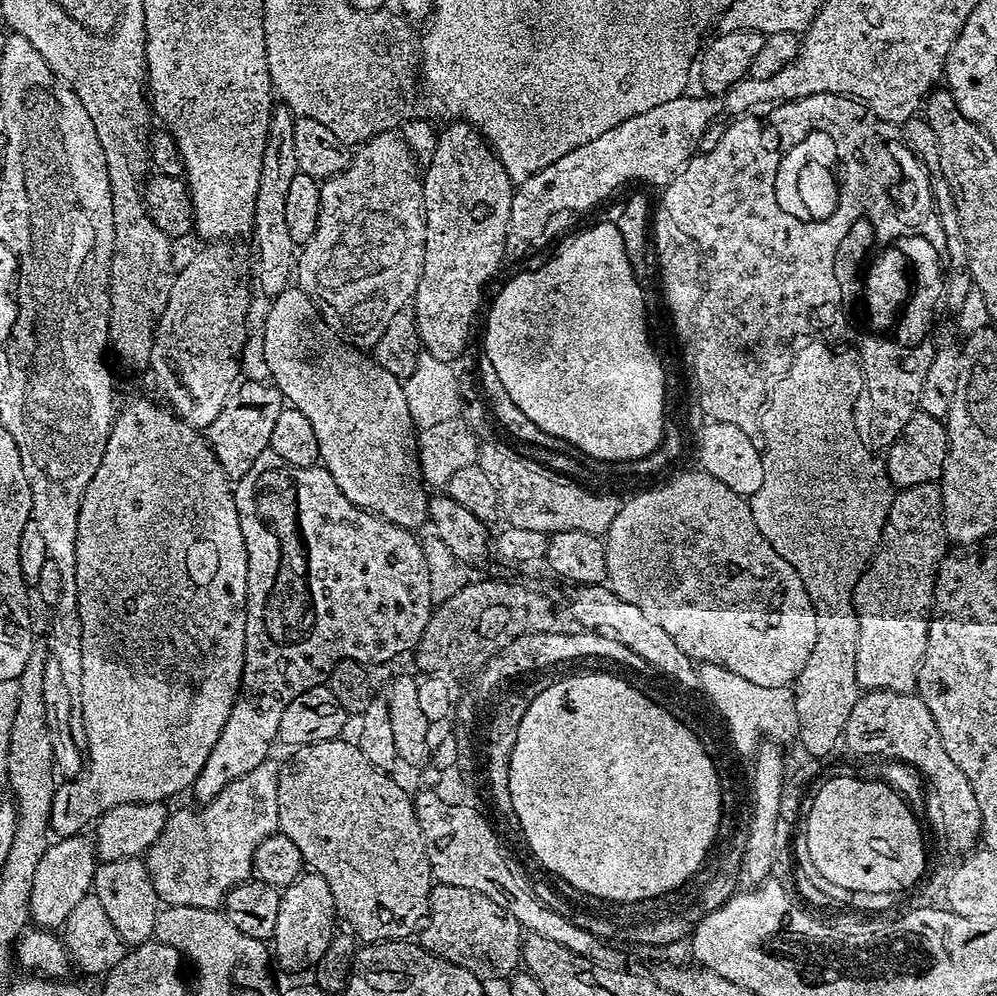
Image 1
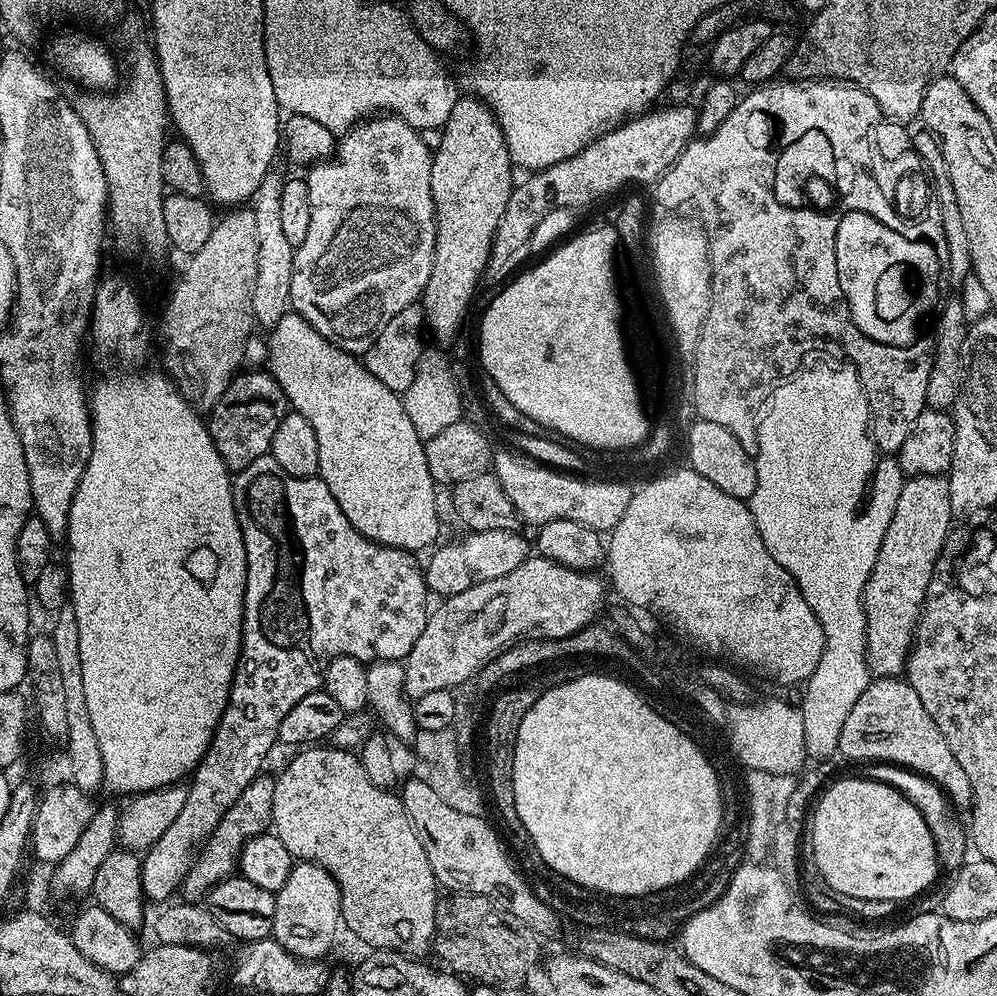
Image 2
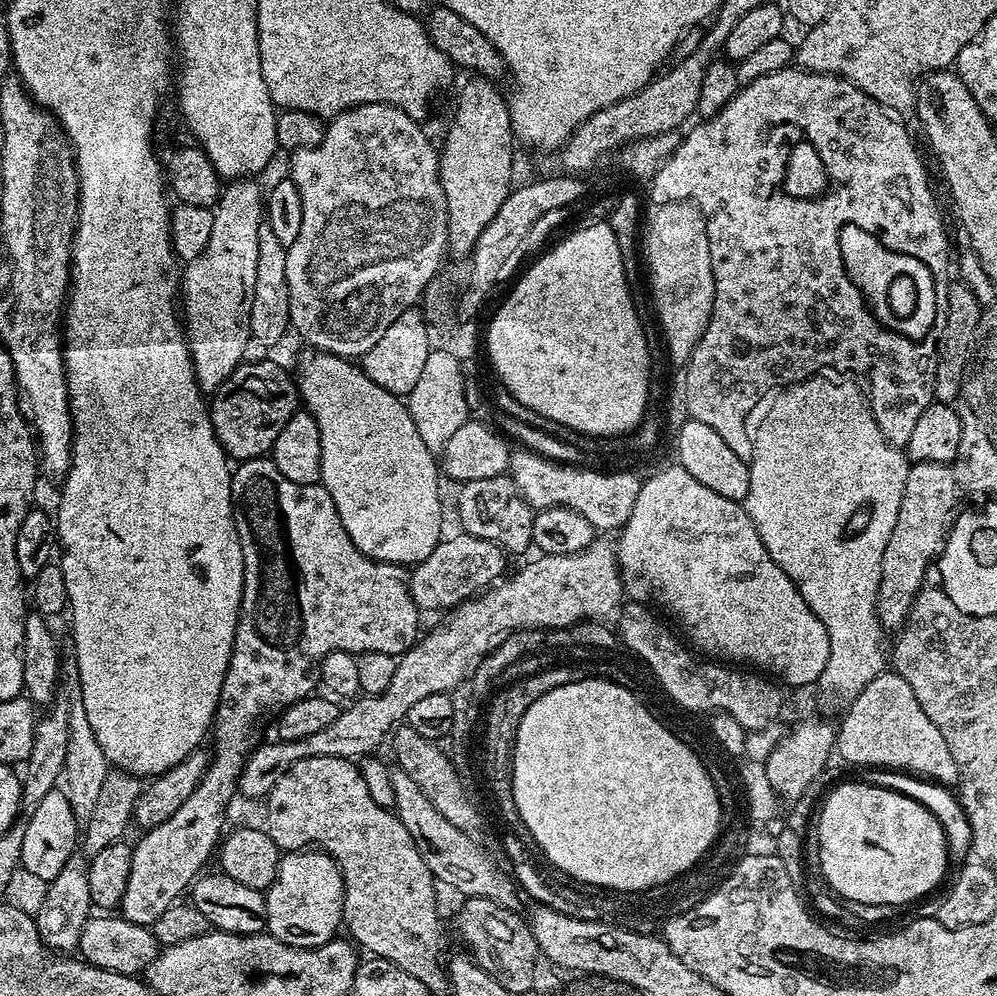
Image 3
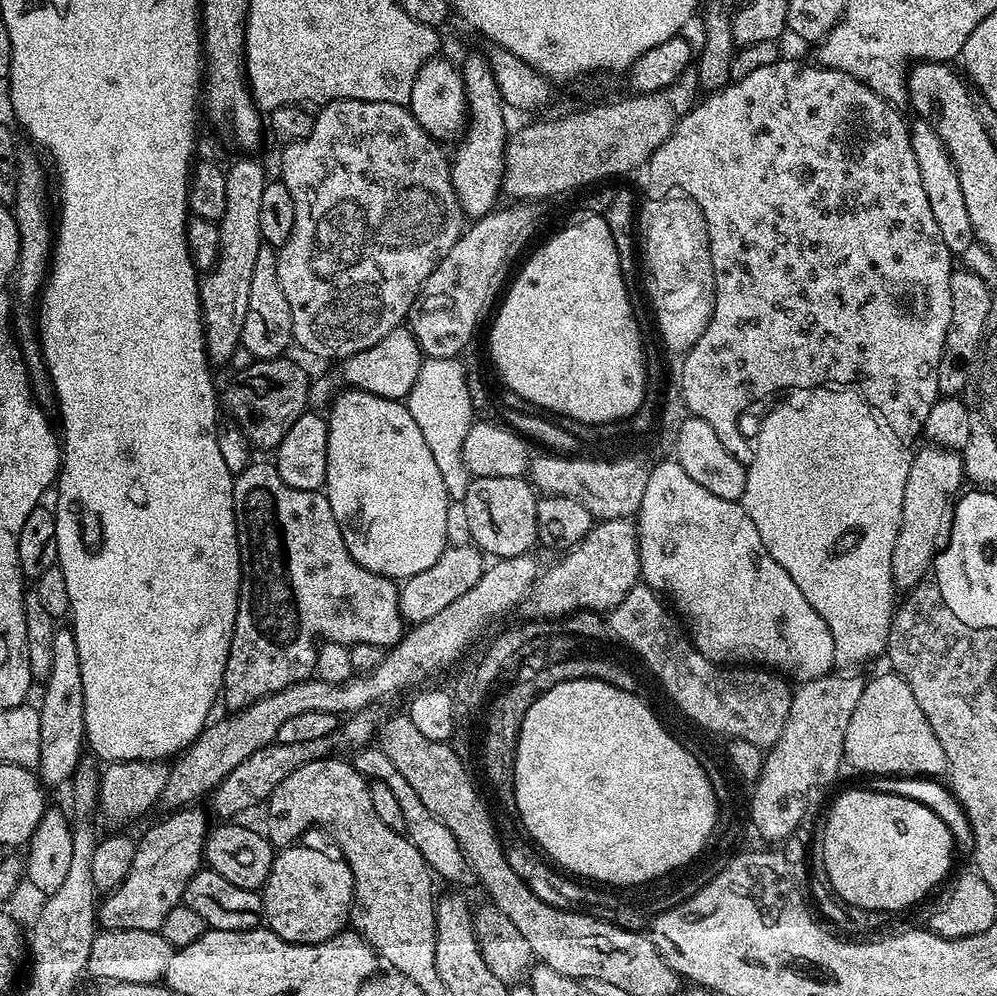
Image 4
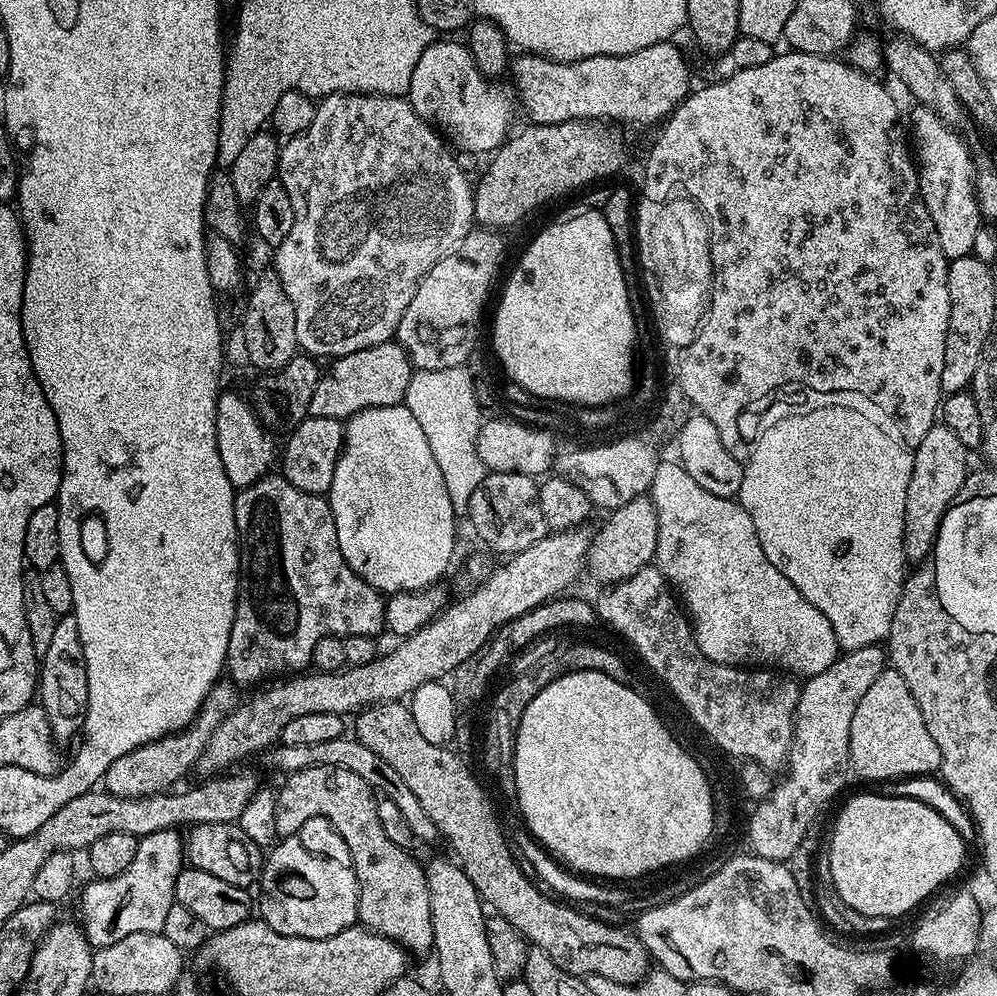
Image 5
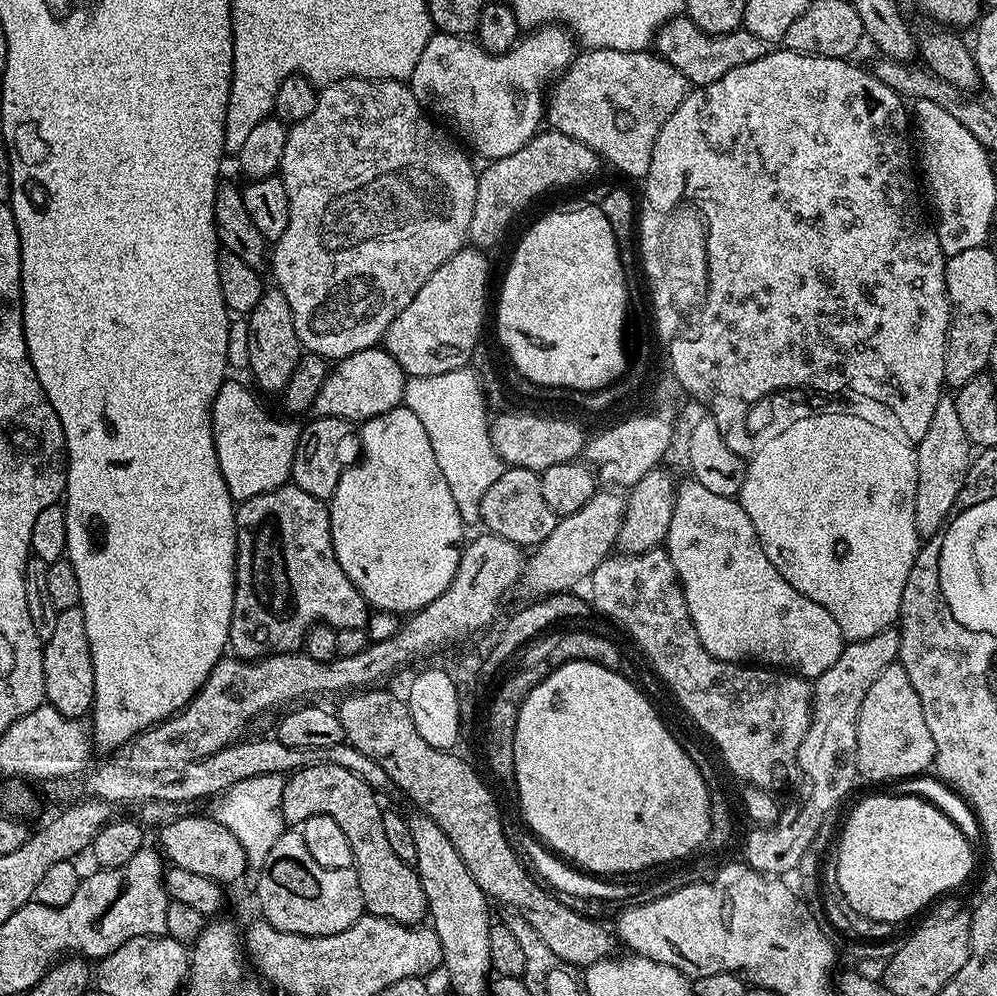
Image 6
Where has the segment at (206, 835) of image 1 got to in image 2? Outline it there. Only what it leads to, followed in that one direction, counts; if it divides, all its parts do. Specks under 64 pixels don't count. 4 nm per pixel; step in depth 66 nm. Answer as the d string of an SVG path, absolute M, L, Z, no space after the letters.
M261 774L257 776L246 790L226 810L222 822L207 836L204 843L200 845L200 851L197 852L195 860L185 872L182 881L182 892L185 892L187 899L192 902L200 902L207 897L216 885L228 879L237 871L240 862L240 851L246 846L246 842L255 836L261 836L263 832L269 831L272 822L272 803L274 802L275 779L270 775Z

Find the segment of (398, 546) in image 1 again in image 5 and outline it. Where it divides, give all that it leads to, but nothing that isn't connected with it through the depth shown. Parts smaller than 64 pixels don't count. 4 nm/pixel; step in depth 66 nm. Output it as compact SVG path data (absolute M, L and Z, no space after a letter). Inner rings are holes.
M269 474L258 482L236 492L234 518L236 519L236 535L240 537L240 591L236 594L236 617L234 618L234 626L230 630L230 646L226 661L227 675L232 675L229 676L231 683L237 686L260 684L263 680L270 679L271 676L280 678L285 674L303 673L312 663L314 646L324 636L341 638L345 636L370 636L376 638L379 637L379 632L385 631L385 597L377 592L374 586L367 584L361 576L356 576L354 570L350 570L346 558L342 558L342 550L338 550L338 530L334 526L334 514L324 496L315 496L309 492L298 490L298 486L294 486L289 480L284 479L283 475ZM177 829L158 830L154 834L146 834L138 839L138 850L134 854L134 862L122 870L122 874L114 874L114 878L89 879L89 884L80 892L80 917L78 923L84 930L84 937L92 943L93 949L114 946L129 934L150 934L163 932L166 926L166 914L170 906L176 903L174 886L178 882L180 873L186 867L186 840Z

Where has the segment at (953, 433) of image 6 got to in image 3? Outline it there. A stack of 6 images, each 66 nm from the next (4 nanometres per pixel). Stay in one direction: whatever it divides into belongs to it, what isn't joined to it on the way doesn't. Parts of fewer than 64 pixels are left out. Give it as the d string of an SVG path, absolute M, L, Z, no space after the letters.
M922 462L909 467L906 490L902 490L902 506L898 506L898 522L894 522L894 534L890 534L886 554L882 554L882 578L876 606L881 628L899 630L904 627L926 570L933 567L948 538L948 530L958 515L956 499L961 496L955 471L949 465Z

